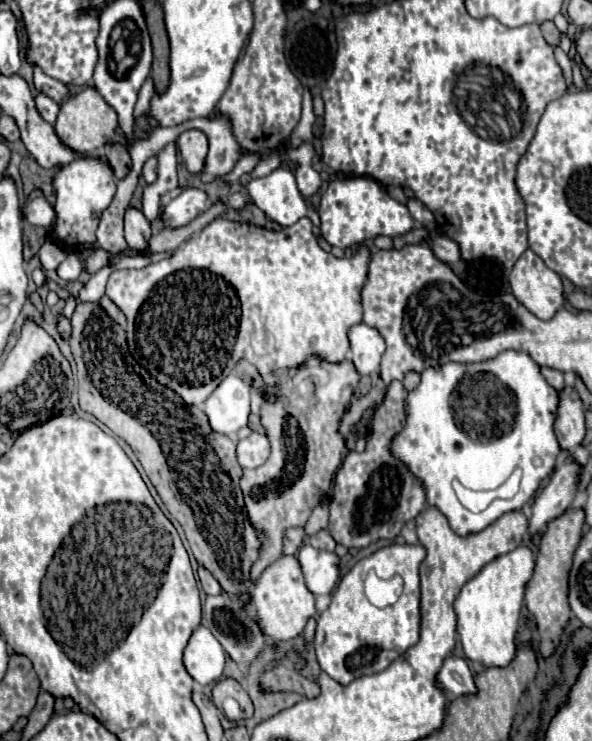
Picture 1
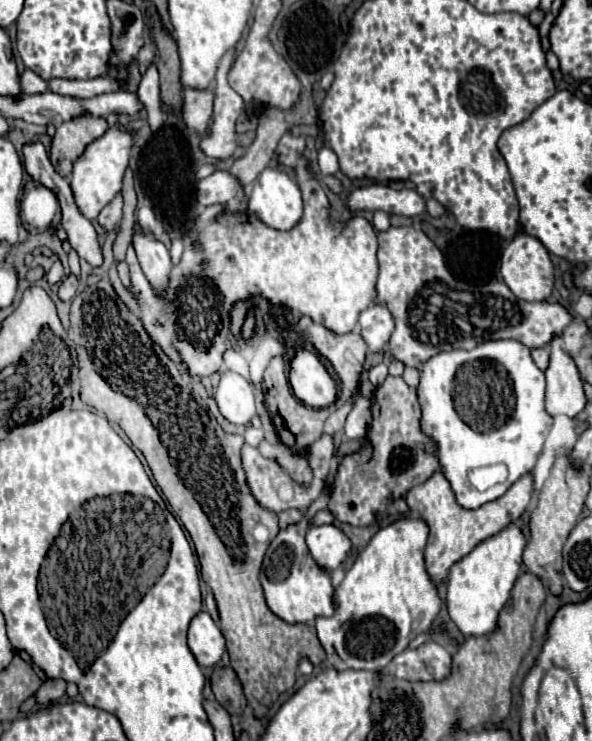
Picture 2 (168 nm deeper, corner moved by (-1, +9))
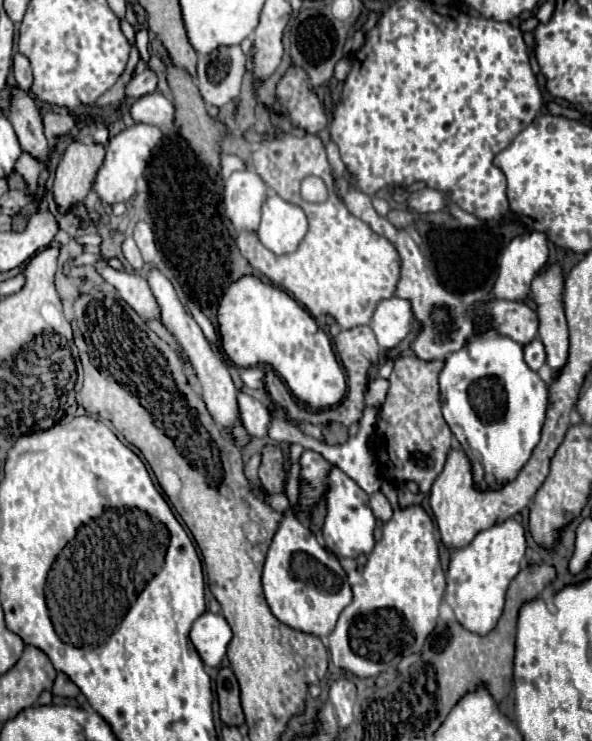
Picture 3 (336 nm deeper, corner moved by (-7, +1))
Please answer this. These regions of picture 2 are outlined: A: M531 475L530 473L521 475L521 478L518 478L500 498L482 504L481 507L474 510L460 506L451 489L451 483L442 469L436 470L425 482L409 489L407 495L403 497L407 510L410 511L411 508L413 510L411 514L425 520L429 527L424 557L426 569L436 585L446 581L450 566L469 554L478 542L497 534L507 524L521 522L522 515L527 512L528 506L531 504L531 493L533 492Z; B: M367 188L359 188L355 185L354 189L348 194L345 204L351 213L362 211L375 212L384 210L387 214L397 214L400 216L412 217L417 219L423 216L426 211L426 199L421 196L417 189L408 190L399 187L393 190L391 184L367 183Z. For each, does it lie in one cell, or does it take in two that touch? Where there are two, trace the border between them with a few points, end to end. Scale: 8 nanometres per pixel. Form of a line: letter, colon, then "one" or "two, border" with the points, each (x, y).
A: one
B: one

